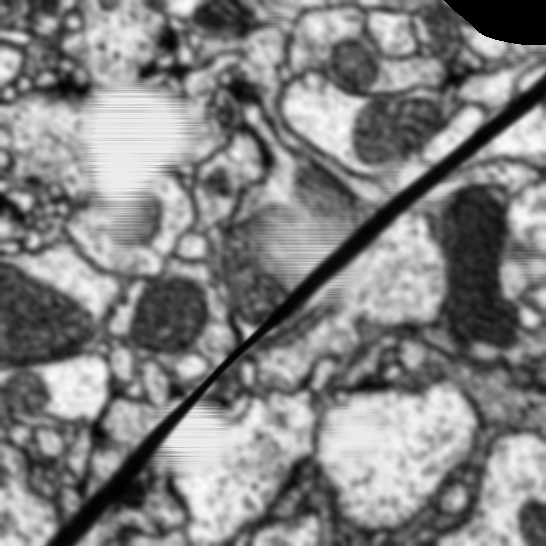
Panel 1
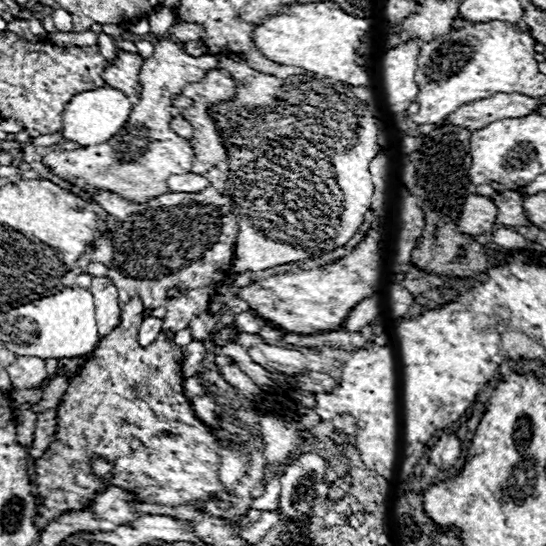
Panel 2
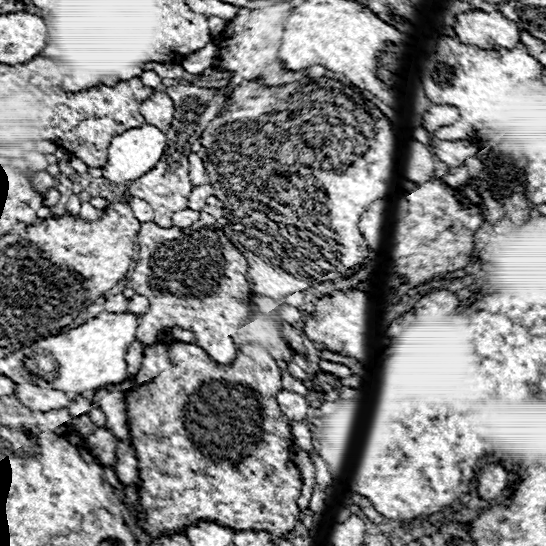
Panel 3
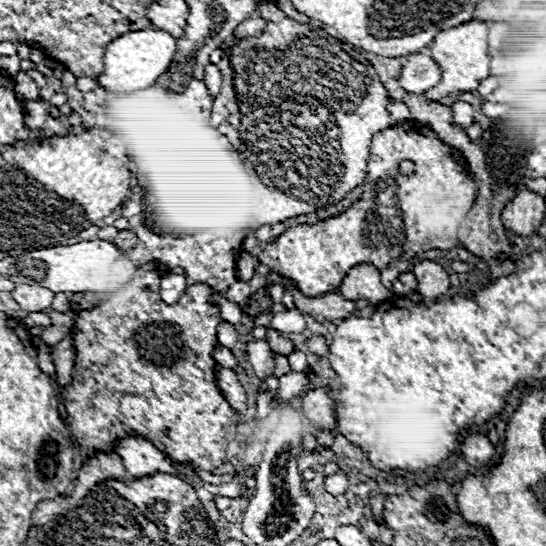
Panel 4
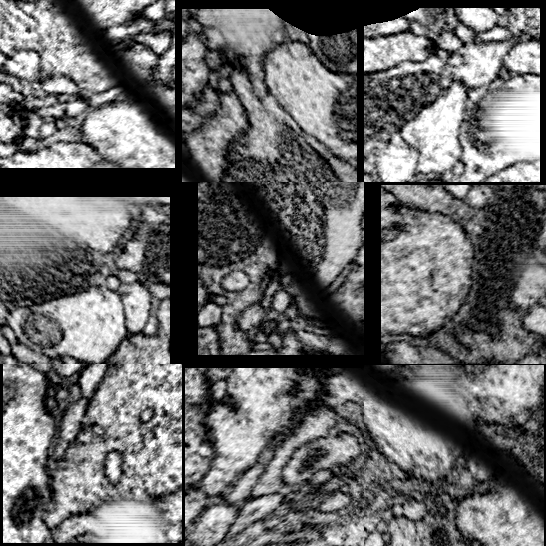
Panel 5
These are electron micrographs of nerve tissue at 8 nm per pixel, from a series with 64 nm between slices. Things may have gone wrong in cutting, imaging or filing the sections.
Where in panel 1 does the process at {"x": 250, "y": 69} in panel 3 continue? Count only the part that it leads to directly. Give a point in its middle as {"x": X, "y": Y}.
{"x": 263, "y": 50}

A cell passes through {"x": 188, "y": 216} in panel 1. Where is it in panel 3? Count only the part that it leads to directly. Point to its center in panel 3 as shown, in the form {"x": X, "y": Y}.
{"x": 166, "y": 188}

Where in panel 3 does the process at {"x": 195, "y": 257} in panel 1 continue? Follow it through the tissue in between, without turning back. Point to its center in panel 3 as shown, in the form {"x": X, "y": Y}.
{"x": 184, "y": 219}

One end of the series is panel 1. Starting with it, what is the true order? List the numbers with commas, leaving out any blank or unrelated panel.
1, 5, 2, 4, 3

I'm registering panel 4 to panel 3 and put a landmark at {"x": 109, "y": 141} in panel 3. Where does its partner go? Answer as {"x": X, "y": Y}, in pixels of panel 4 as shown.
{"x": 101, "y": 45}

